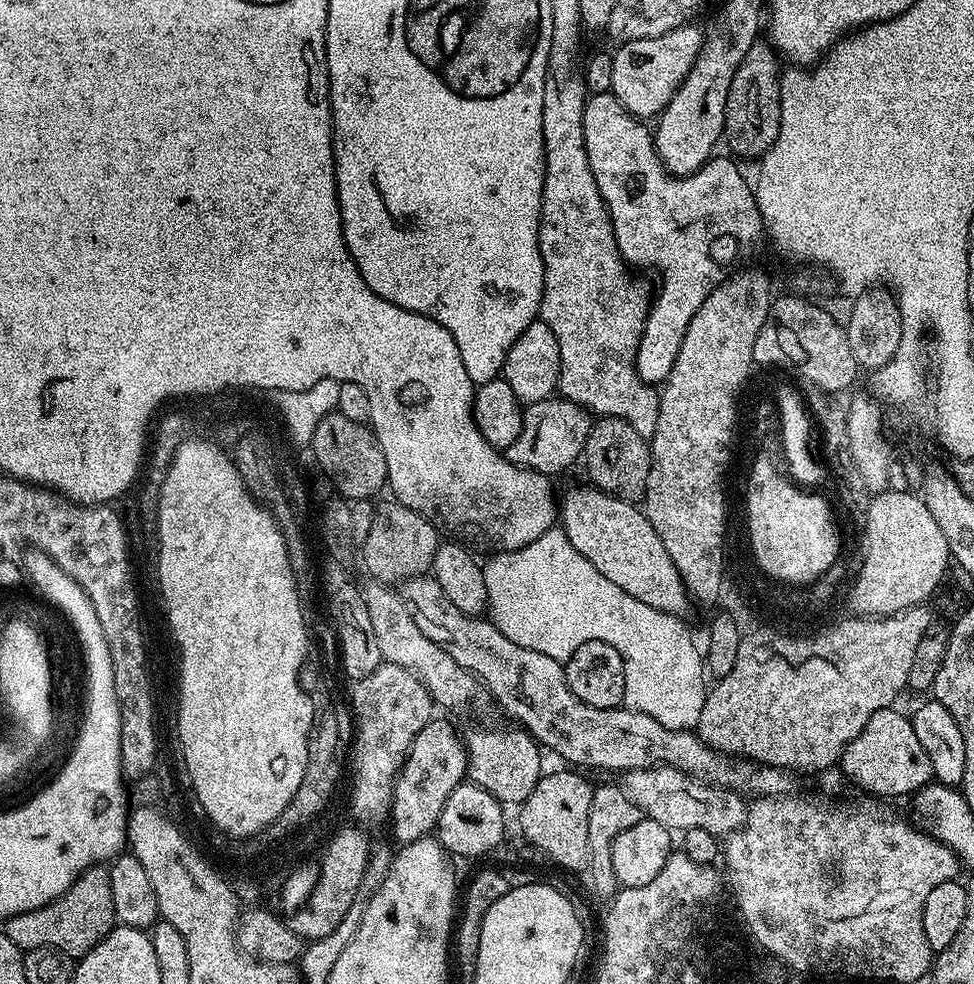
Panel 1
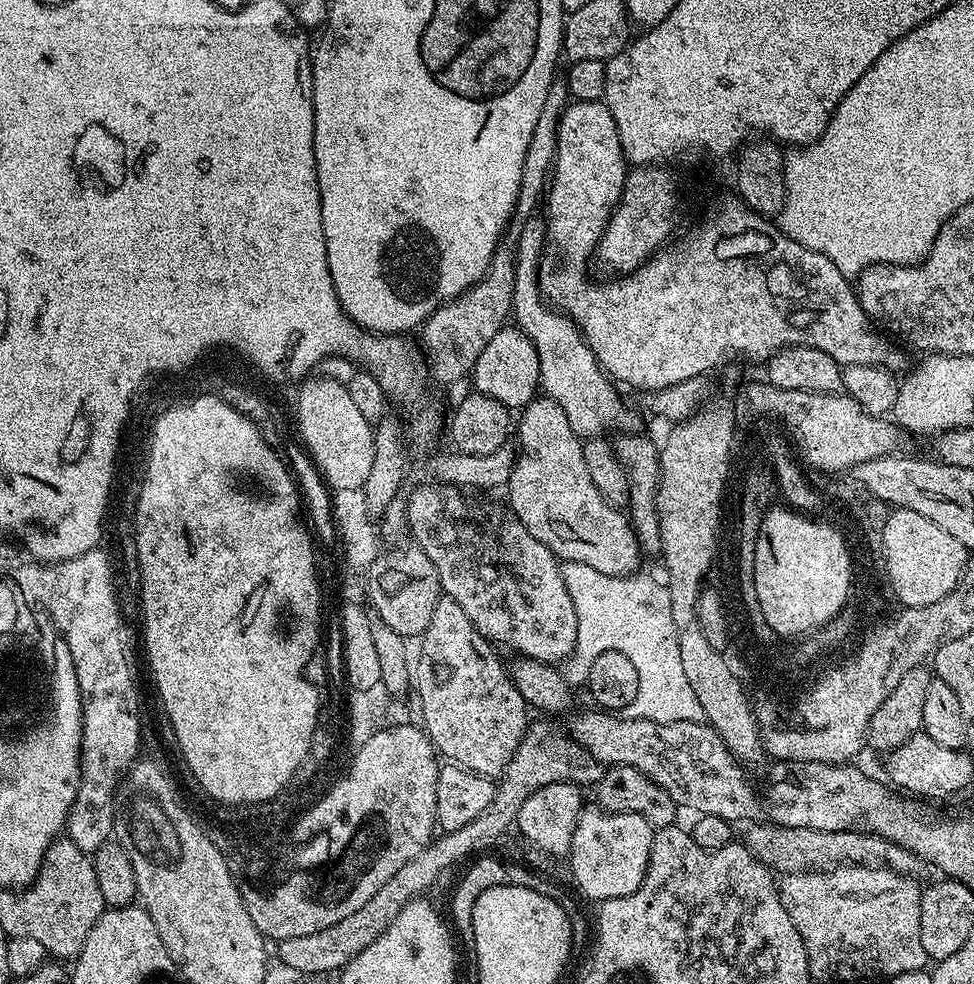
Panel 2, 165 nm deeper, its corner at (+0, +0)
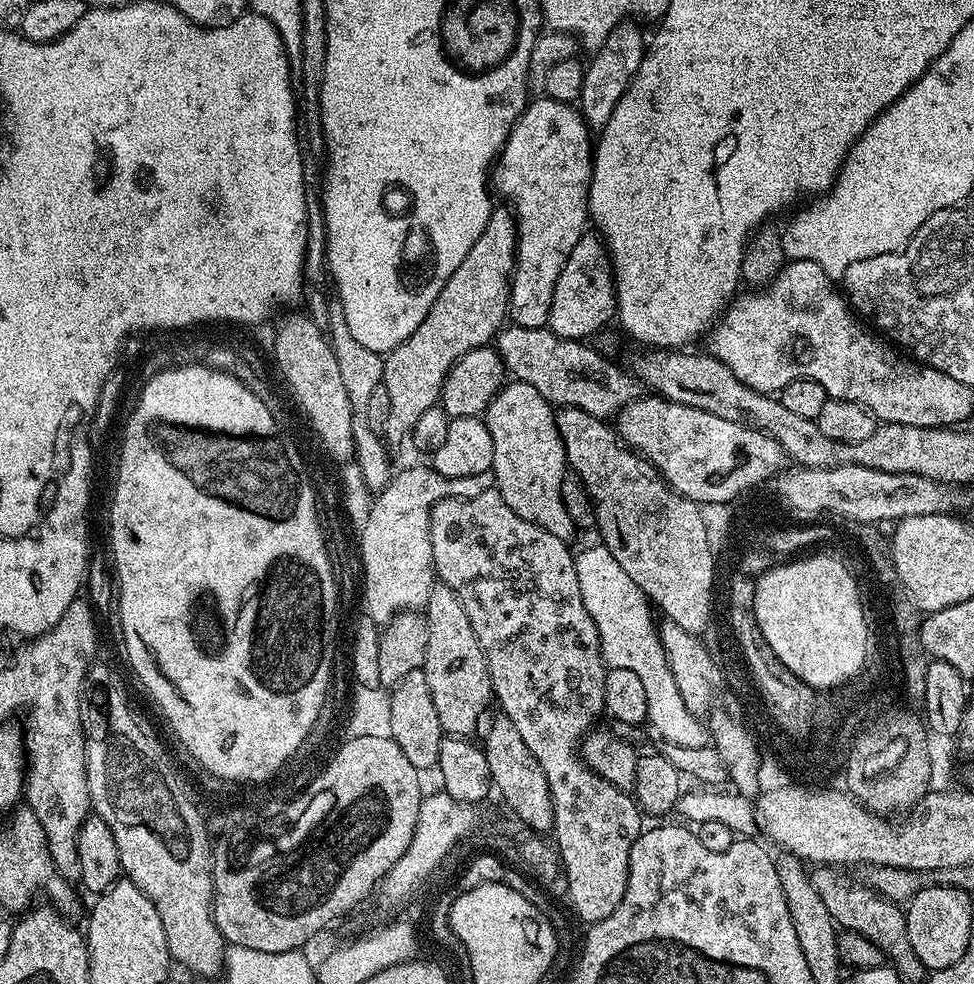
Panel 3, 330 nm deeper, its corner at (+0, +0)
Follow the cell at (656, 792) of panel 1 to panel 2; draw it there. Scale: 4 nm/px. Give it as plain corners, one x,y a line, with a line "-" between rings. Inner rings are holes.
753,823
742,837
744,847
754,854
763,864
781,868
781,873
791,874
801,870
831,870
845,864
866,864
889,868
901,876
915,877
922,868
922,862
910,850
898,846
873,832
823,832
809,828
782,828
778,824

